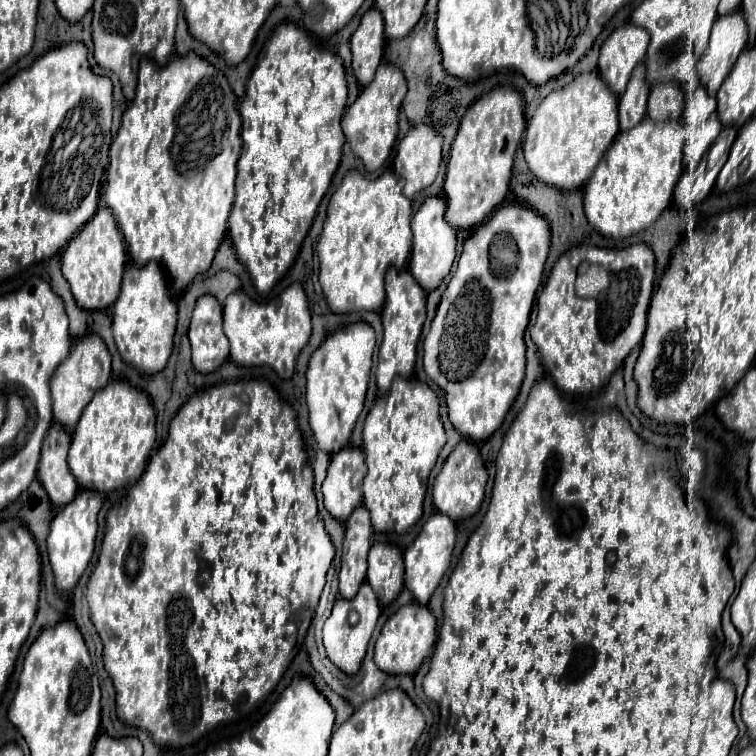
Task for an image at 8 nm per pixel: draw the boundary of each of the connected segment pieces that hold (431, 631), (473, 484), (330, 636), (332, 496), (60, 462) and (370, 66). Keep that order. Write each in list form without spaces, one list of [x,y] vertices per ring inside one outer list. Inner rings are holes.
[[[407,605],[399,609],[381,629],[381,635],[375,643],[375,665],[389,675],[415,675],[423,659],[429,655],[437,639],[437,621],[427,607]]]
[[[463,439],[453,453],[447,457],[441,471],[435,475],[433,483],[433,505],[437,511],[447,513],[453,521],[455,519],[467,519],[475,515],[485,499],[485,483],[487,483],[487,471],[483,467],[483,461],[479,457],[479,449],[475,443]]]
[[[367,583],[361,585],[355,599],[337,599],[335,601],[333,613],[329,615],[329,619],[323,625],[323,645],[325,645],[327,657],[331,659],[331,663],[335,667],[339,667],[343,673],[355,675],[359,671],[361,661],[363,661],[365,651],[367,651],[367,643],[373,635],[373,629],[377,625],[379,615],[381,615],[381,609],[379,609],[377,597]],[[353,611],[357,613],[357,617],[351,617]]]
[[[345,447],[331,457],[327,479],[323,481],[323,503],[329,515],[341,523],[347,521],[363,499],[359,485],[353,487],[355,473],[367,473],[363,449]]]
[[[53,423],[43,441],[37,479],[41,481],[43,489],[47,491],[55,507],[67,505],[67,501],[71,501],[71,497],[75,497],[75,493],[79,491],[75,477],[71,477],[67,469],[69,445],[71,445],[71,439],[67,431],[59,423]]]
[[[369,9],[361,17],[361,25],[351,37],[353,73],[363,87],[371,83],[371,77],[375,77],[375,71],[383,55],[383,45],[385,45],[383,17],[377,9]]]

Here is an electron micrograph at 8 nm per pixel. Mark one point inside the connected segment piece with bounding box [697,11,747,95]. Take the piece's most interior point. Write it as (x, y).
(729, 36)

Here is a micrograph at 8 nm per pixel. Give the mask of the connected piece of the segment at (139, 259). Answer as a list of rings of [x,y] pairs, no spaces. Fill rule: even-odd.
[[[189,53],[185,57],[177,57],[173,61],[169,61],[163,69],[159,65],[155,65],[153,61],[141,61],[139,67],[139,85],[137,85],[137,95],[133,99],[133,103],[129,105],[129,109],[123,113],[121,119],[121,127],[117,137],[111,143],[111,163],[107,169],[107,187],[105,187],[105,201],[107,207],[111,209],[123,237],[127,243],[127,251],[133,259],[135,265],[145,265],[149,261],[157,261],[163,265],[163,269],[169,275],[169,285],[171,285],[171,295],[181,295],[193,281],[195,275],[205,273],[211,267],[211,261],[215,257],[217,247],[221,245],[223,237],[227,235],[227,219],[231,213],[231,205],[235,203],[235,175],[237,175],[237,159],[241,155],[241,115],[235,107],[235,95],[227,83],[227,79],[213,67],[209,65],[203,57]]]

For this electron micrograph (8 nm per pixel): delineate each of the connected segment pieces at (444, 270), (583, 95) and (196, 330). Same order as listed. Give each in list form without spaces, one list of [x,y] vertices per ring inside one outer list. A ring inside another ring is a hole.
[[[429,197],[425,199],[425,203],[421,205],[421,209],[415,213],[413,221],[411,221],[411,229],[413,229],[413,251],[411,251],[411,261],[409,261],[409,271],[415,277],[415,281],[429,293],[435,291],[441,281],[445,279],[445,275],[451,271],[453,259],[455,259],[455,237],[457,231],[445,221],[443,217],[445,213],[445,201],[439,197]]]
[[[583,73],[567,87],[549,93],[535,109],[525,131],[523,155],[531,173],[543,185],[559,191],[581,189],[619,133],[617,99],[599,73]]]
[[[213,295],[199,297],[187,335],[189,335],[189,341],[191,341],[193,365],[199,373],[211,373],[211,371],[215,371],[223,365],[223,361],[229,355],[229,345],[227,345],[227,337],[223,333],[223,307]]]

